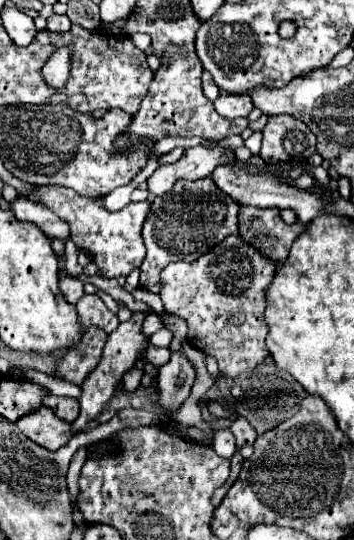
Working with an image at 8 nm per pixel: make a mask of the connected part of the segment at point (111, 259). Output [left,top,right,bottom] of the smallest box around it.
[28,185,150,277]

